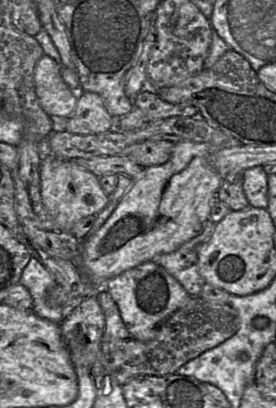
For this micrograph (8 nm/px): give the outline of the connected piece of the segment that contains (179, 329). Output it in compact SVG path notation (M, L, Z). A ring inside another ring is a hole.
M103 290L95 295L105 316L100 349L108 368L121 385L138 375L164 376L176 373L186 362L232 337L239 326L237 312L228 303L215 303L192 296L161 324L153 339L140 341L128 331L110 293Z

